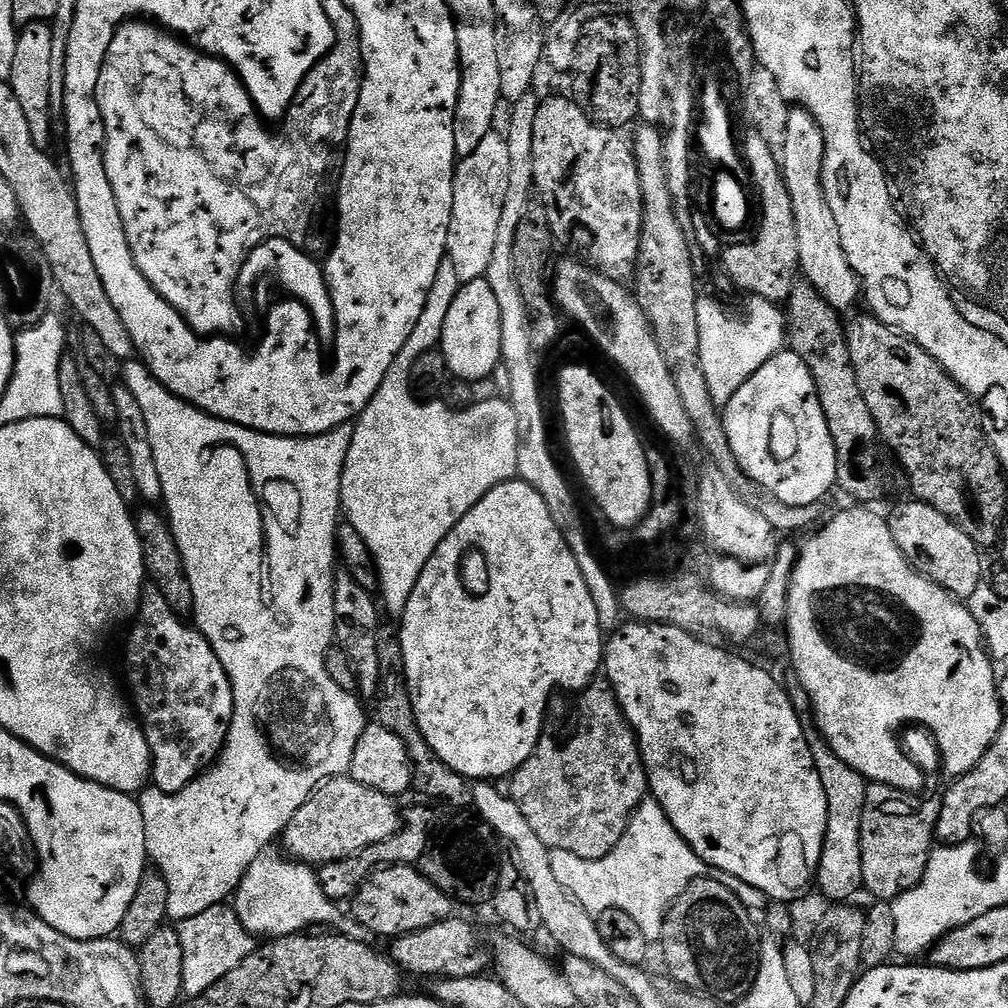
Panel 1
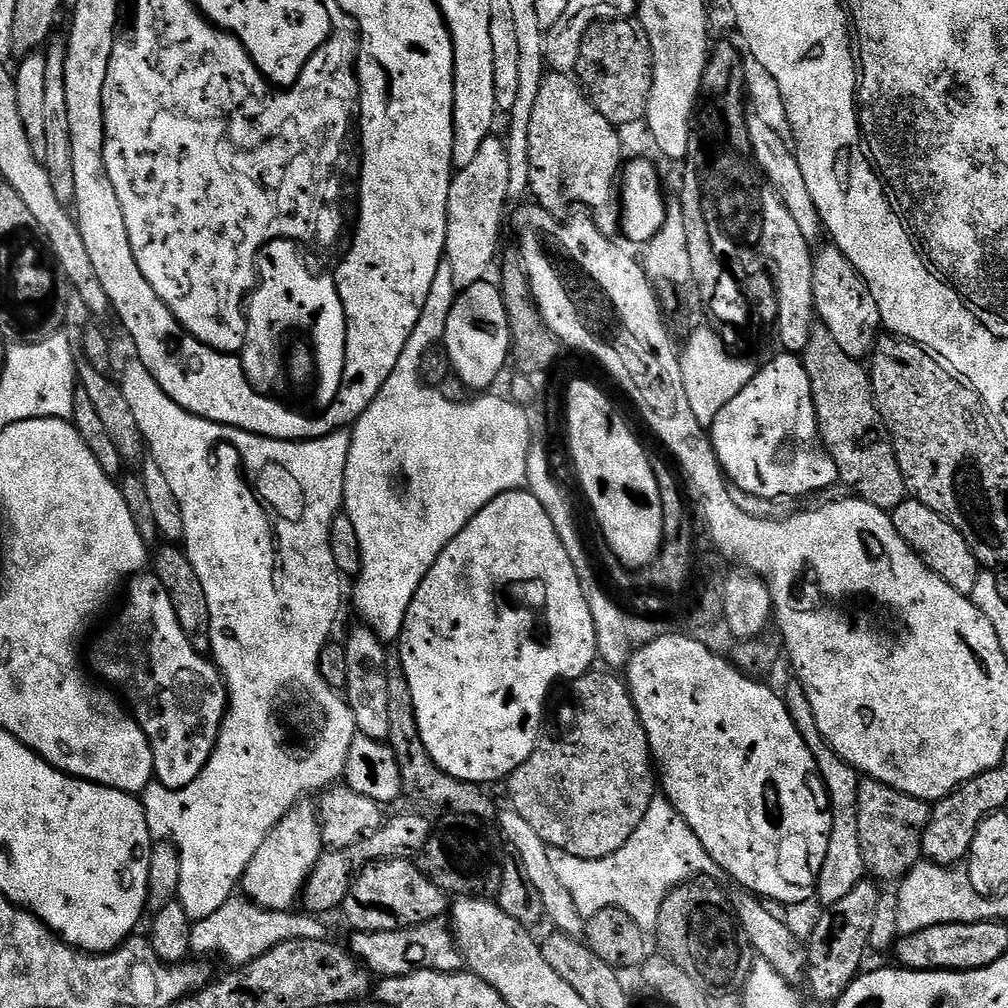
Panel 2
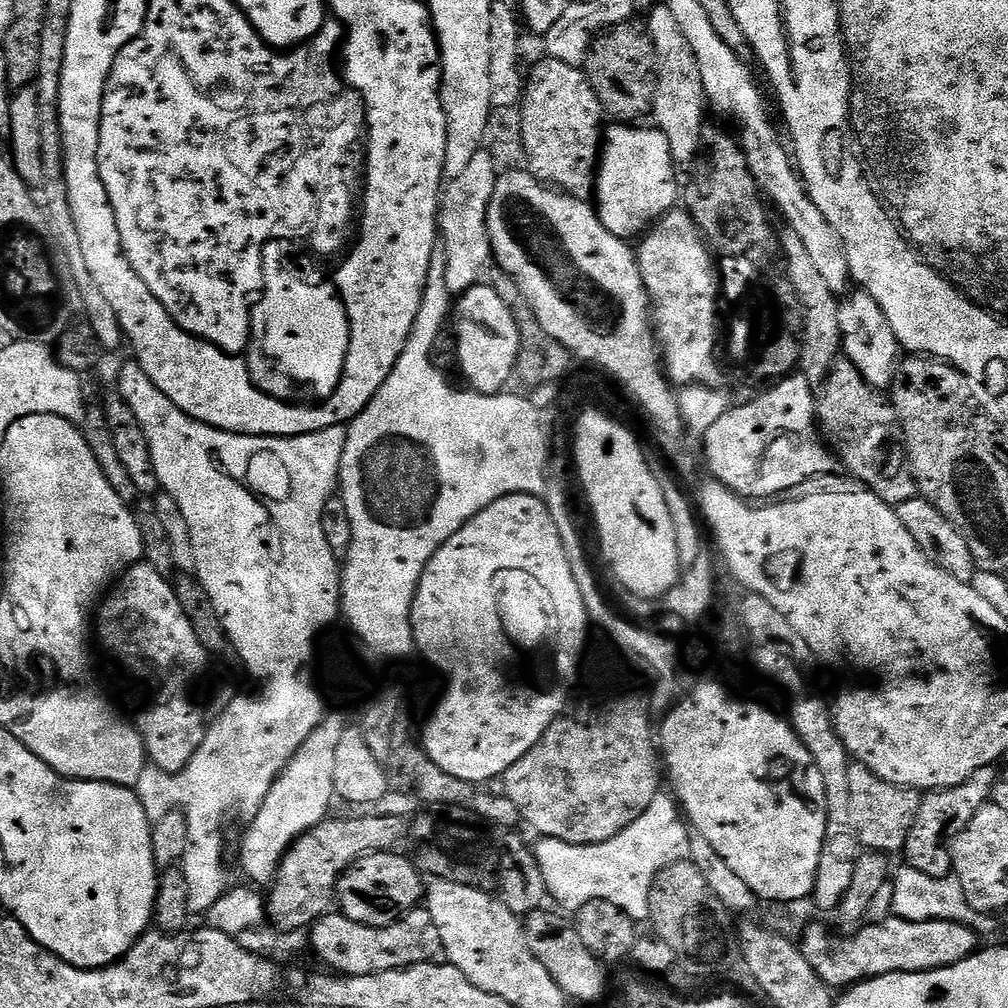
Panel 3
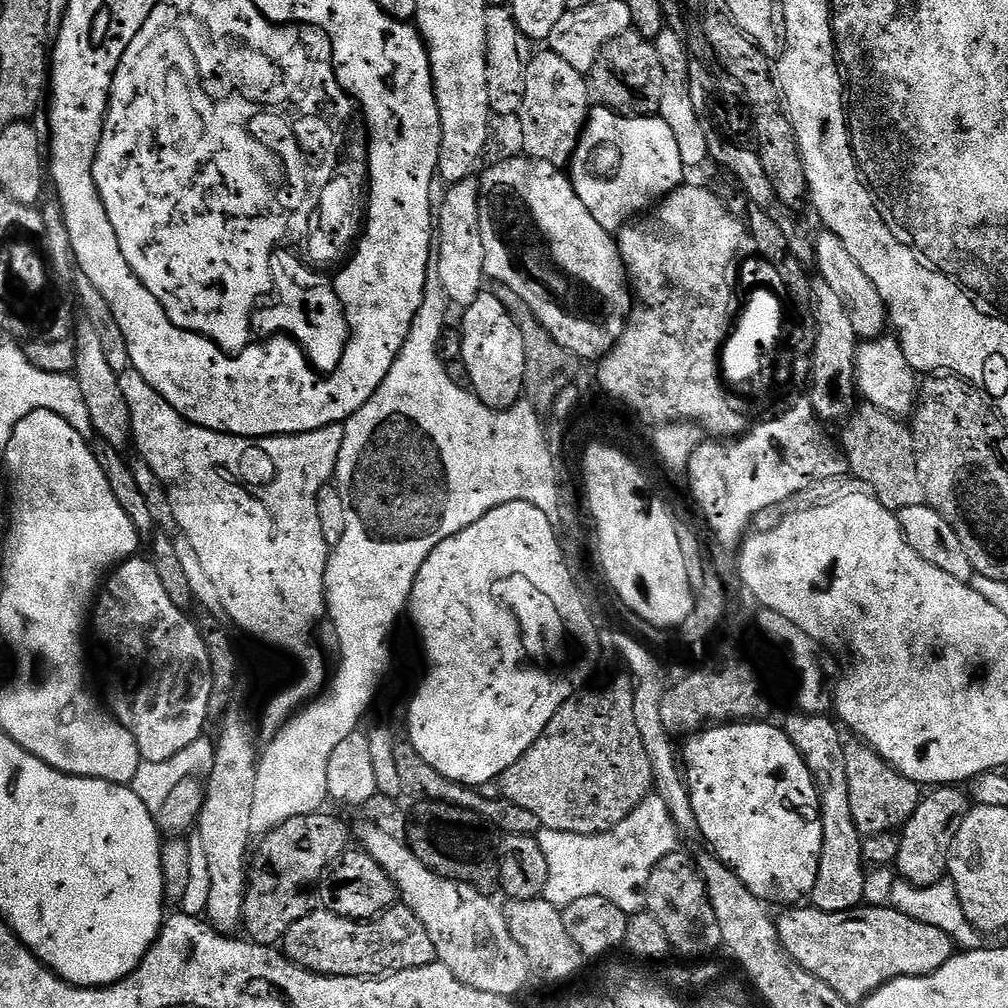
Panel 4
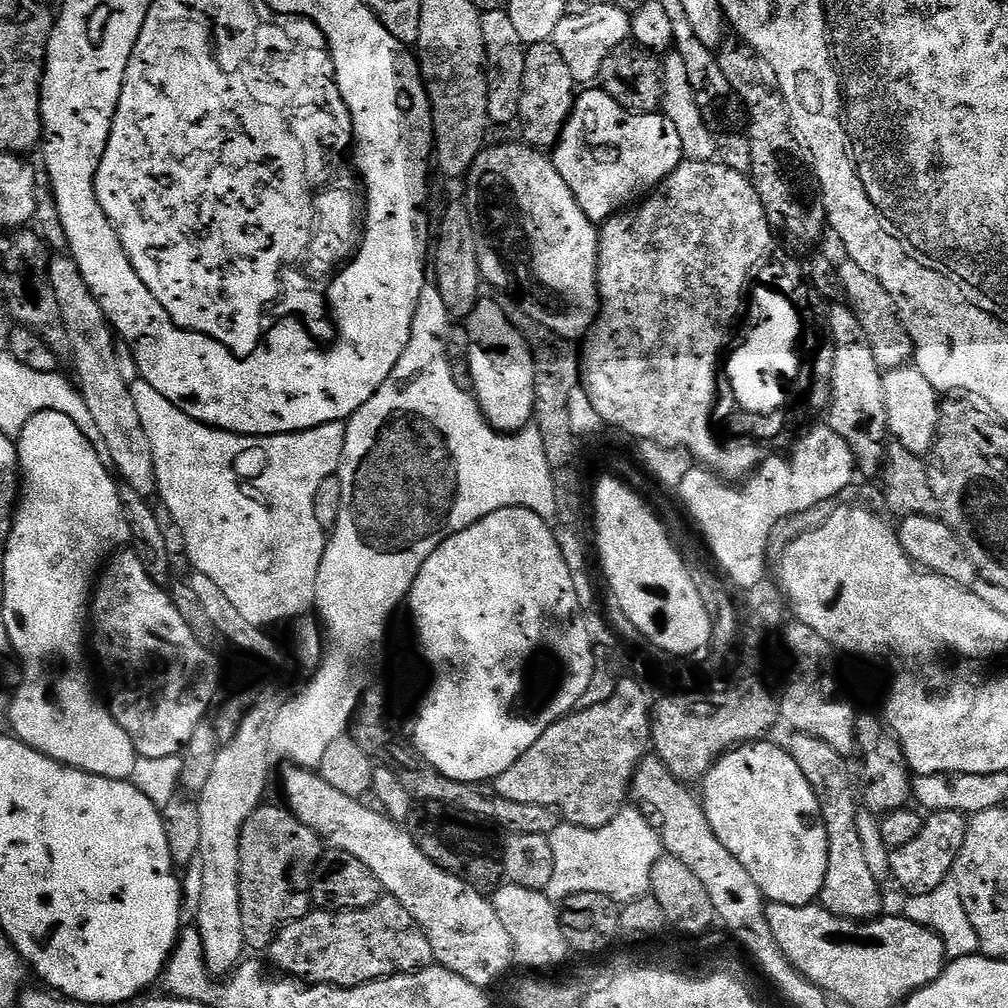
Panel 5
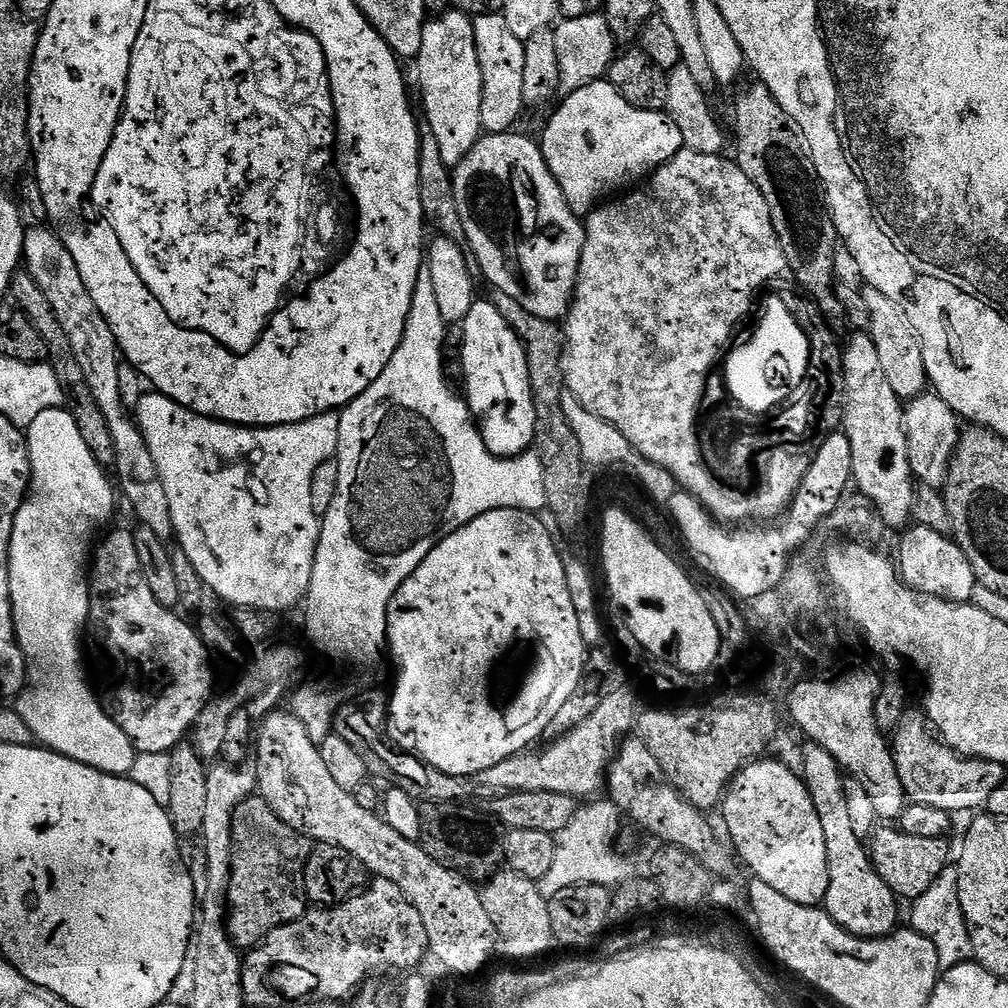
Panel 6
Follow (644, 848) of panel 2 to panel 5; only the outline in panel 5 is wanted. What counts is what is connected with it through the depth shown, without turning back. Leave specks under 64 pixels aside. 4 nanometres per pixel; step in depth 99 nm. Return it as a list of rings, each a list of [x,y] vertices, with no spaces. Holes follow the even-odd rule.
[[[625,806],[601,828],[579,828],[562,822],[552,831],[554,874],[546,889],[554,902],[567,896],[593,892],[606,894],[611,900],[627,902],[649,895],[652,887],[654,862],[662,854],[660,833],[636,808]]]

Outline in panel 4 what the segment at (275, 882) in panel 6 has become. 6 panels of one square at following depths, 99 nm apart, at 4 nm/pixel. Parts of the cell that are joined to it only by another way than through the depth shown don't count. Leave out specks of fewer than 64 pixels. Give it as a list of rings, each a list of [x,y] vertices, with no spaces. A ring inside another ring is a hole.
[[[311,812],[309,816],[290,818],[290,822],[282,822],[273,832],[268,832],[255,845],[254,855],[250,860],[250,871],[247,873],[247,892],[245,894],[244,916],[242,928],[247,939],[253,944],[276,946],[284,939],[284,935],[302,918],[306,918],[314,908],[314,892],[308,887],[315,885],[329,871],[345,852],[349,851],[348,828],[336,816],[324,816],[320,812]]]

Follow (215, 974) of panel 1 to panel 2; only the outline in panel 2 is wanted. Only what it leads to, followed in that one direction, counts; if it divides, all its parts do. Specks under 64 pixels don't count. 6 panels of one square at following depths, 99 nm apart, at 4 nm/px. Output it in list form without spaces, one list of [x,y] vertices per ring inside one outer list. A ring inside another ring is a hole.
[[[233,894],[225,898],[221,904],[216,905],[214,914],[210,914],[206,918],[193,923],[192,952],[204,958],[209,958],[208,956],[221,956],[222,959],[229,960],[229,965],[239,966],[241,964],[249,964],[250,961],[256,960],[262,954],[266,954],[274,946],[278,946],[282,942],[329,939],[330,933],[328,933],[328,928],[320,921],[323,919],[319,915],[309,914],[304,910],[296,911],[279,912],[278,910],[270,910],[269,908],[258,906],[253,900],[248,899],[243,894]]]

